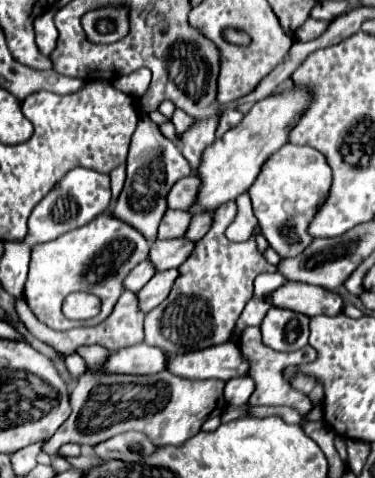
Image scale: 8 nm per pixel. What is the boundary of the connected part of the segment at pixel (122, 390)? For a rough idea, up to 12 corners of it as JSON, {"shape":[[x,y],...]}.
{"shape":[[79,347],[89,371],[71,417],[43,445],[97,445],[141,431],[155,445],[197,435],[219,379],[111,375],[110,352]]}

